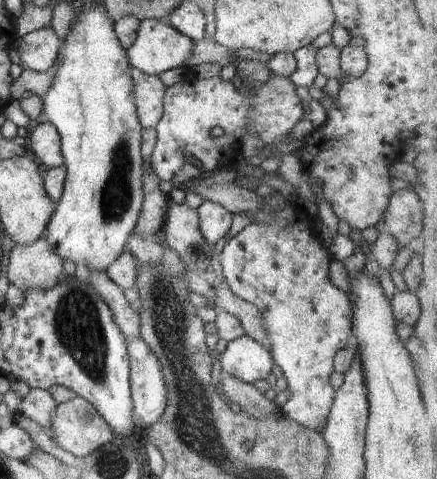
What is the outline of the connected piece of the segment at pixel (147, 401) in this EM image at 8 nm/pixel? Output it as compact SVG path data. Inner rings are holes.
M141 337L128 343L127 352L133 420L144 431L164 413L166 382L158 358Z

